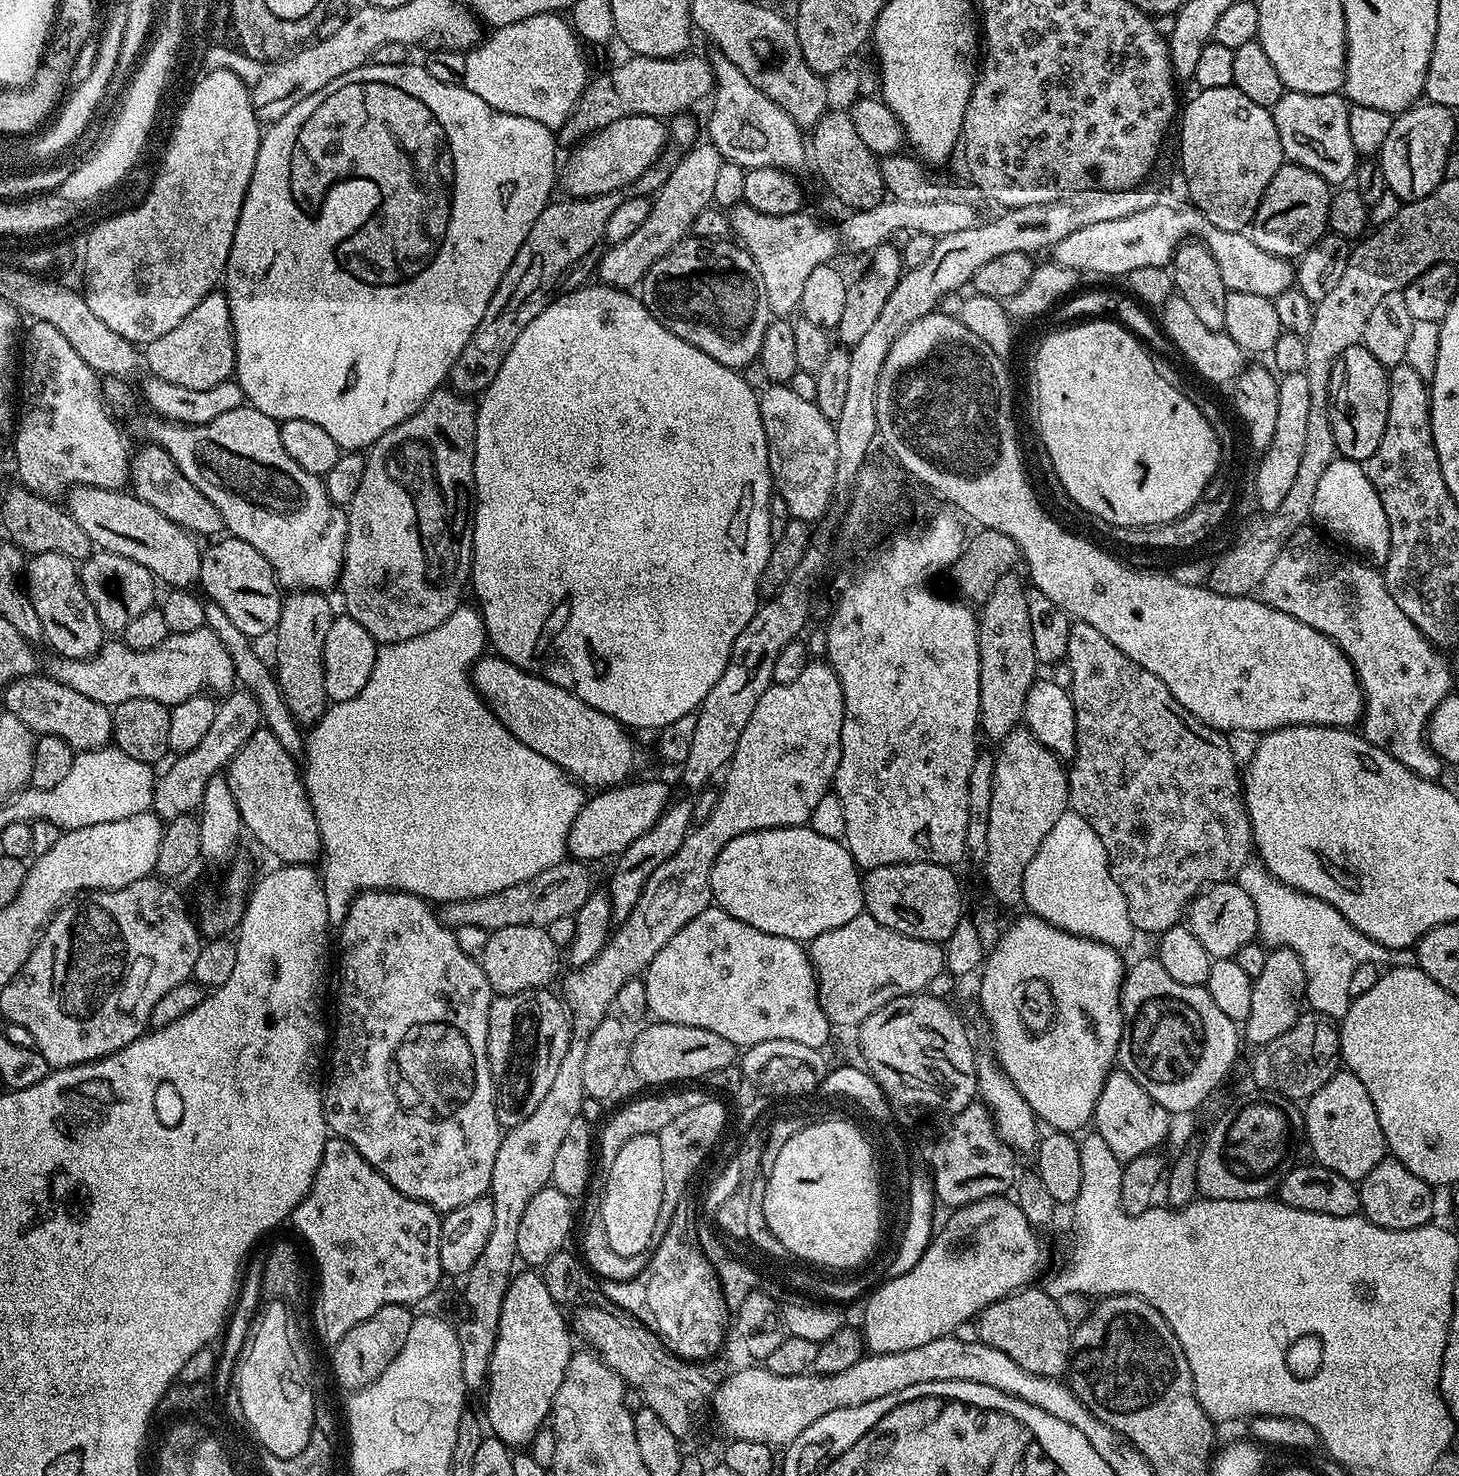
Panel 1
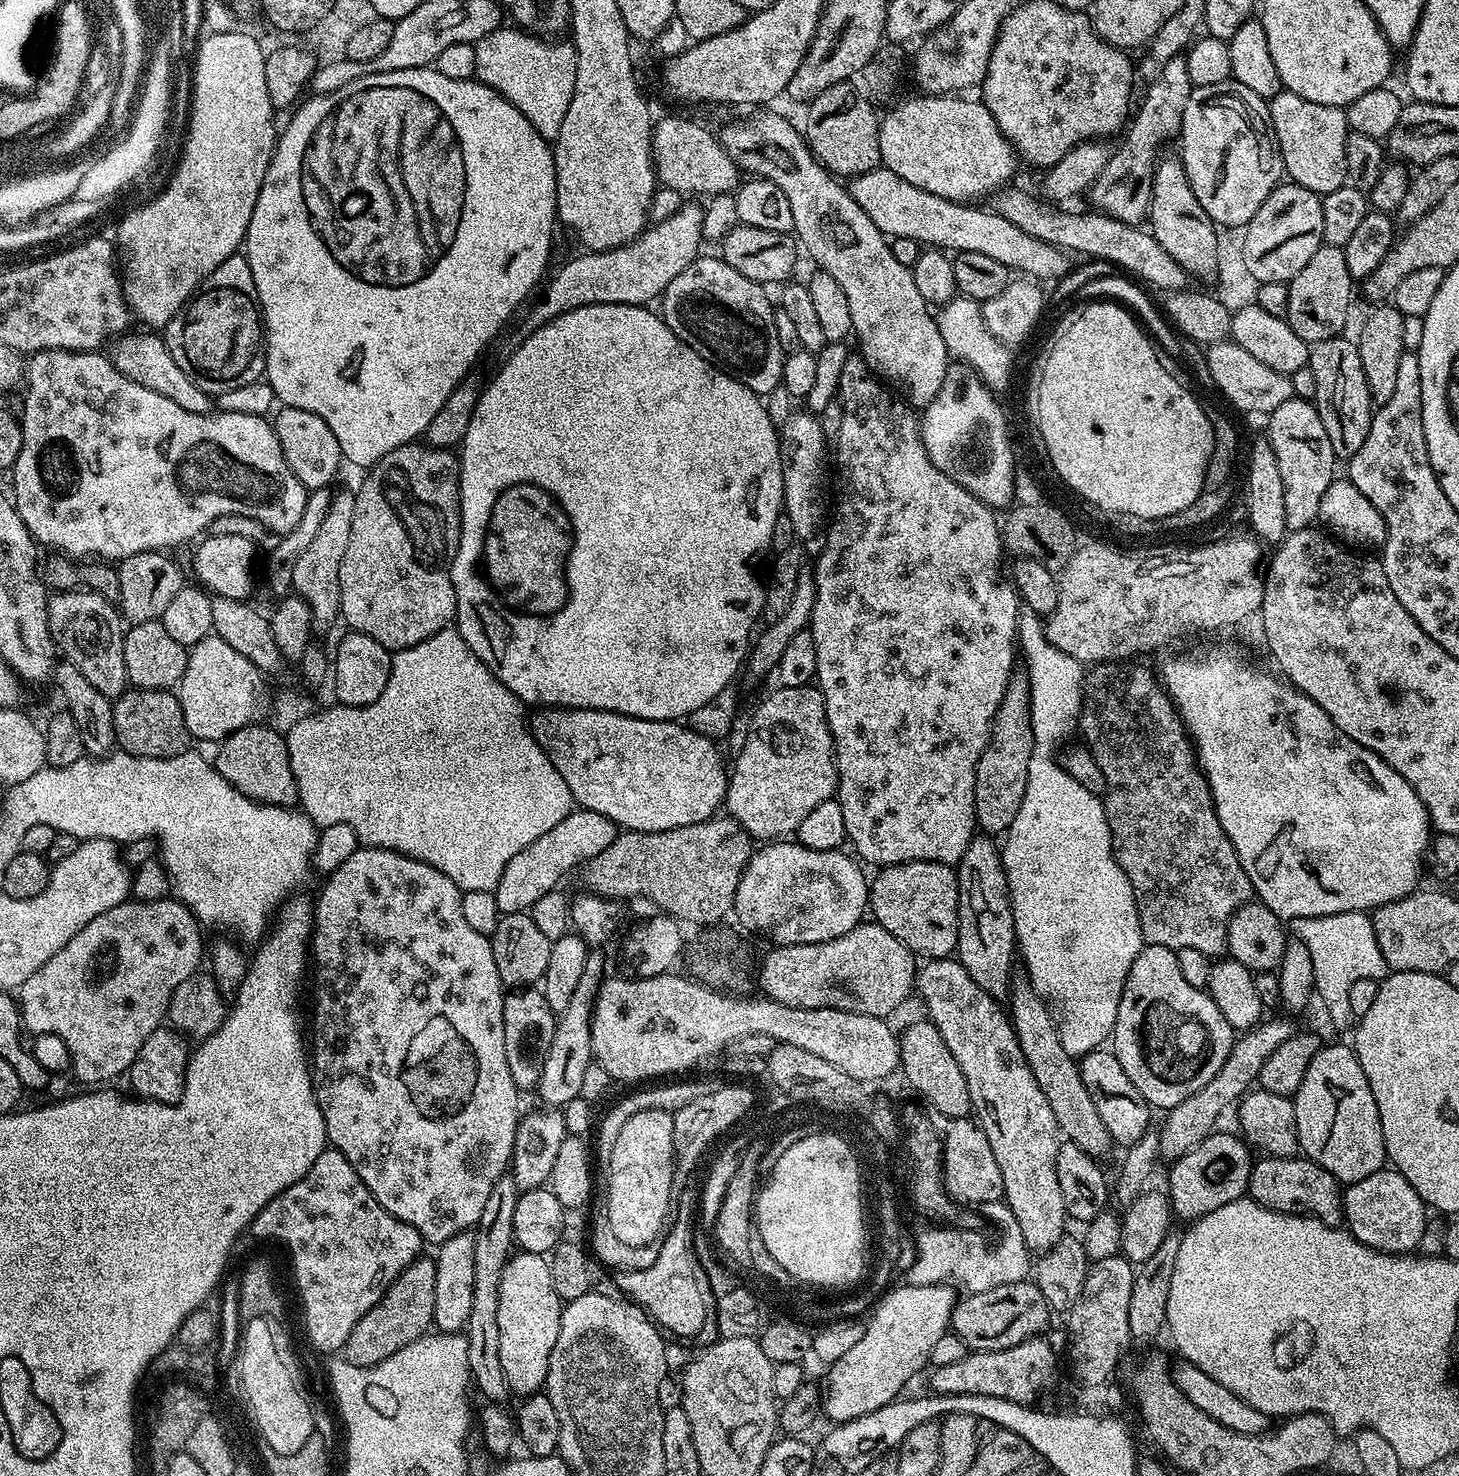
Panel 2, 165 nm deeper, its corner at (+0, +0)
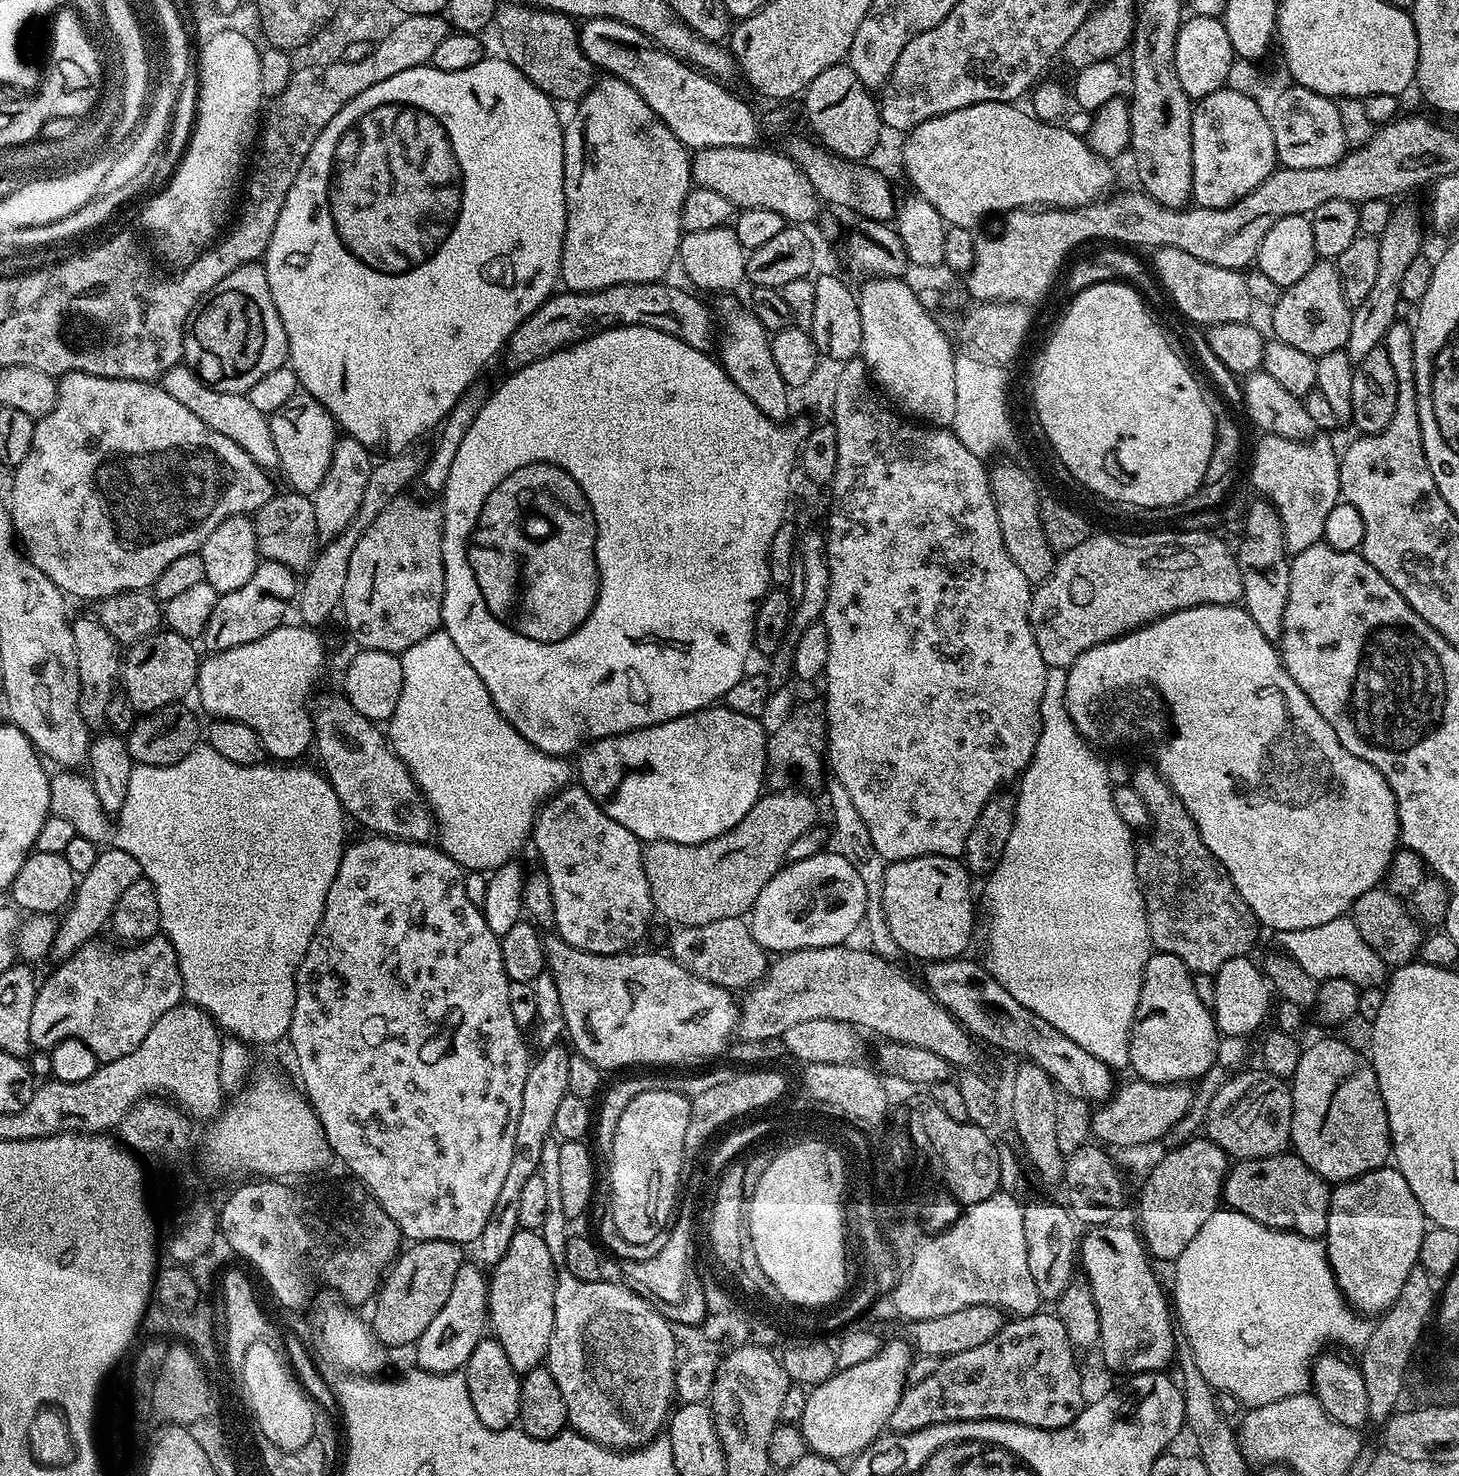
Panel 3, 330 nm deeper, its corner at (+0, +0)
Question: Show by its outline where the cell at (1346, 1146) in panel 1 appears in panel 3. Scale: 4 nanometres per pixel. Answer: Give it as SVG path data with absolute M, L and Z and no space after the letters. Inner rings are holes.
M1316 1040L1309 1048L1307 1045L1301 1051L1298 1058L1298 1070L1290 1077L1290 1087L1292 1090L1292 1139L1290 1144L1295 1155L1300 1156L1302 1162L1306 1162L1306 1166L1310 1166L1310 1170L1314 1170L1320 1177L1329 1182L1343 1182L1358 1178L1376 1168L1383 1168L1389 1163L1390 1137L1388 1135L1388 1119L1382 1102L1382 1094L1378 1090L1378 1078L1374 1074L1371 1063L1366 1059L1365 1053L1363 1056L1362 1053L1355 1052L1350 1045L1343 1044L1340 1040Z

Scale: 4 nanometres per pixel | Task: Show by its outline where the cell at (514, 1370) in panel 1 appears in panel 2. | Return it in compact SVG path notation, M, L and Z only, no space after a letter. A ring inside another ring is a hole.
M517 1251L502 1270L502 1282L498 1290L498 1334L500 1335L498 1358L502 1358L502 1370L509 1393L516 1395L517 1392L517 1397L523 1398L539 1393L544 1388L544 1379L548 1377L550 1366L550 1354L554 1350L554 1342L558 1342L561 1311L562 1302L554 1290L548 1260L538 1252Z

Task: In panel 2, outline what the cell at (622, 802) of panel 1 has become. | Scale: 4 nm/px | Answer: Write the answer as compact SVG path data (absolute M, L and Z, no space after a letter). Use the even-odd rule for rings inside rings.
M587 810L569 812L566 818L562 818L562 822L558 822L558 826L554 826L554 830L546 830L542 838L534 838L534 842L530 842L526 850L510 858L495 890L498 910L503 914L531 909L532 904L542 898L542 894L553 891L559 885L556 883L571 868L579 869L587 865L599 852L606 850L606 846L614 842L617 834L618 825L602 814Z

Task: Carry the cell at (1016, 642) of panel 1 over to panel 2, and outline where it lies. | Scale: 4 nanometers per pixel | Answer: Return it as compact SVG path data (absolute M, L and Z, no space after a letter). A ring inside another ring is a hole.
M1013 675L992 720L987 746L978 758L974 774L974 810L979 831L984 834L1007 833L1026 794L1026 774L1034 754L1032 719L1029 712L1030 690L1027 675Z

